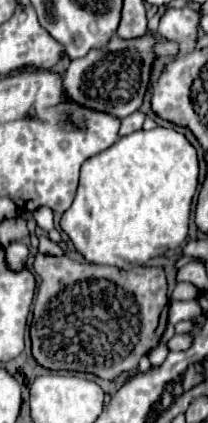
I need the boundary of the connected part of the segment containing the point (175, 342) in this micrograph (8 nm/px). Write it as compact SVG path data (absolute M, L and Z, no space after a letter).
M174 335L166 345L172 351L184 351L186 347L190 347L190 343L192 343L192 337L190 335Z

